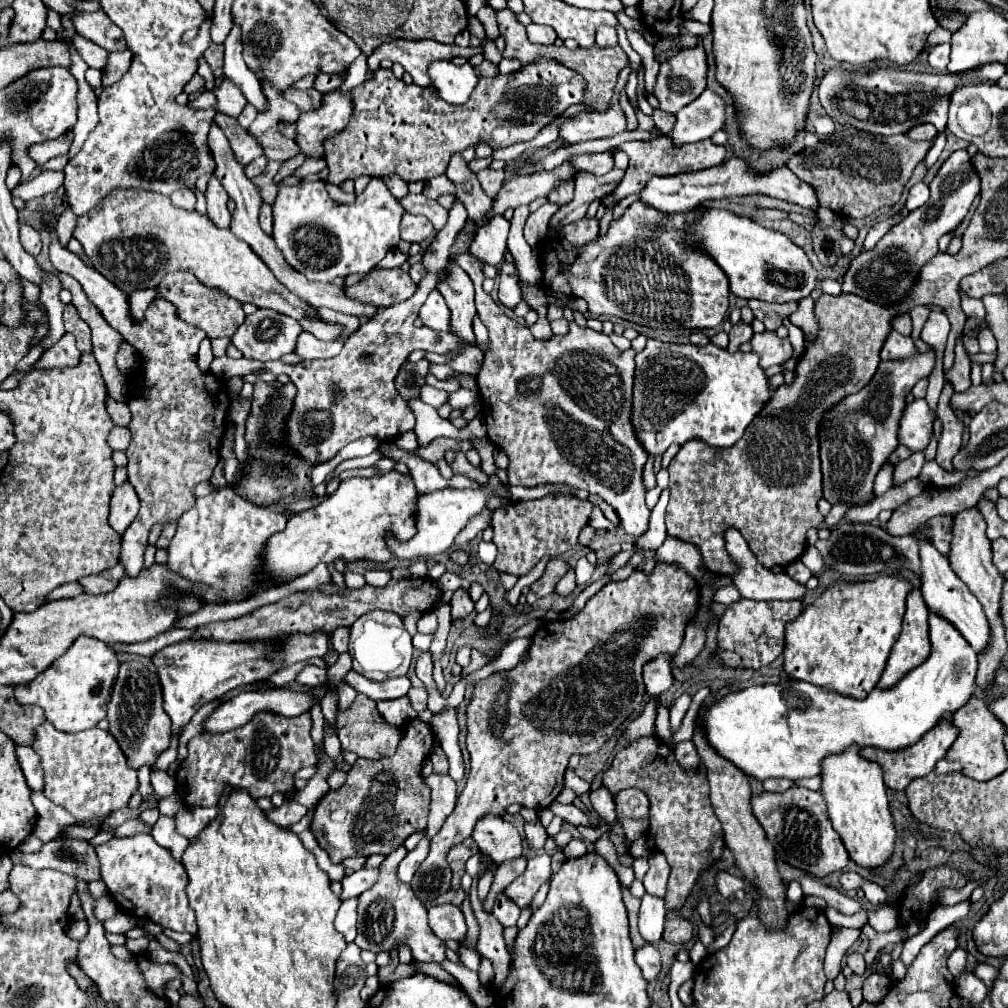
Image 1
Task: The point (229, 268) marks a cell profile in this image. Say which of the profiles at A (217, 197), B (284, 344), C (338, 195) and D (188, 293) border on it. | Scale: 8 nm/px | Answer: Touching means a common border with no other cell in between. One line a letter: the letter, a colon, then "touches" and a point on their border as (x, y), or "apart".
A: touches (216, 224)
B: touches (279, 312)
C: apart
D: touches (231, 296)

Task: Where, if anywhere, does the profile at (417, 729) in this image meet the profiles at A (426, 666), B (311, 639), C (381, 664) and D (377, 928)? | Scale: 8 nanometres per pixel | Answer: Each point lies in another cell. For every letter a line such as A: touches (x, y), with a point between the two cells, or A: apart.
A: apart
B: apart
C: apart
D: touches (395, 849)

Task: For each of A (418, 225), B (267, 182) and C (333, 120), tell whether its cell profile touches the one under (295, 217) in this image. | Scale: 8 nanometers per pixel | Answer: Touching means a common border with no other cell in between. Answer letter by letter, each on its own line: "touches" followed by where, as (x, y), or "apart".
A: touches (399, 225)
B: touches (276, 194)
C: apart

